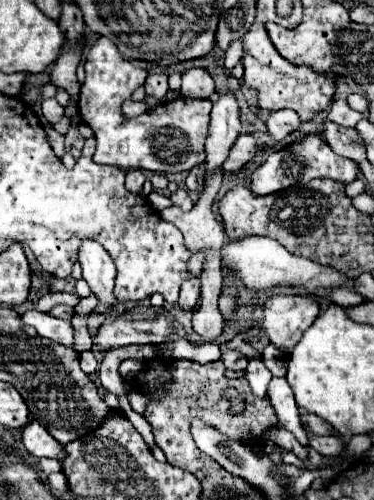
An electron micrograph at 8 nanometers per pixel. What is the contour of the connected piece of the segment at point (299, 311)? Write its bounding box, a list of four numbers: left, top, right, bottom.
[261,295,319,353]

